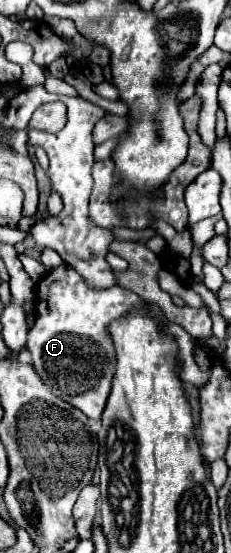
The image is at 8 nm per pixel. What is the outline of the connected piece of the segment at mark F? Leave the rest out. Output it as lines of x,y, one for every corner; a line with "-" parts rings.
66,263
48,271
38,283
38,295
34,301
36,325
28,333
26,343
32,353
32,363
54,395
78,407
90,419
100,419
116,367
114,345
106,325
112,319
126,315
132,307
138,309
138,305
142,303
136,293
124,287
94,289

